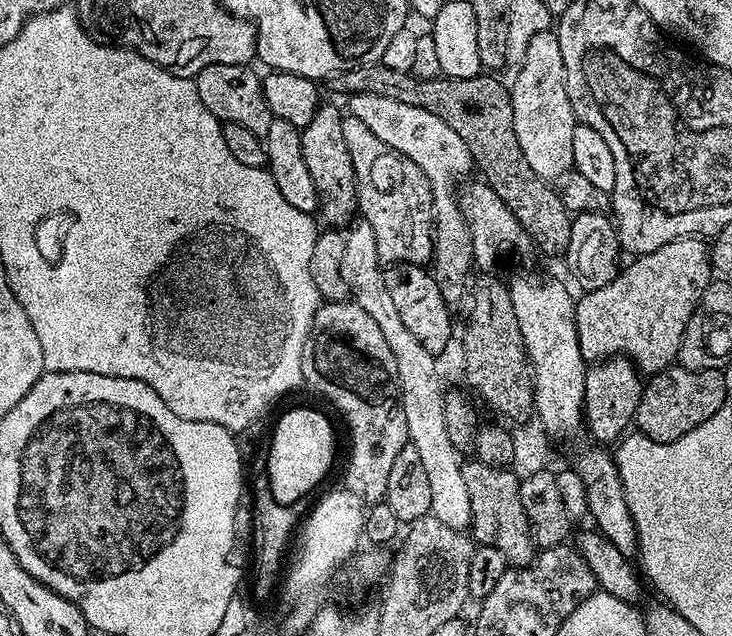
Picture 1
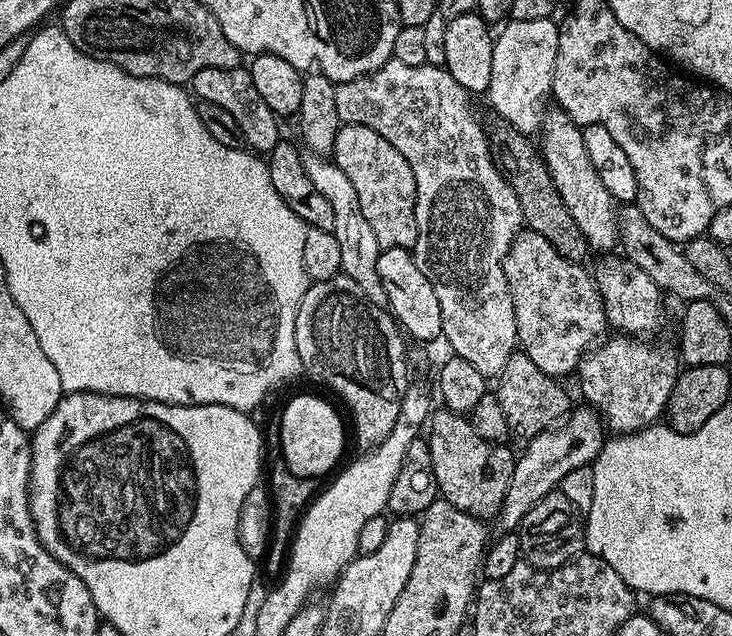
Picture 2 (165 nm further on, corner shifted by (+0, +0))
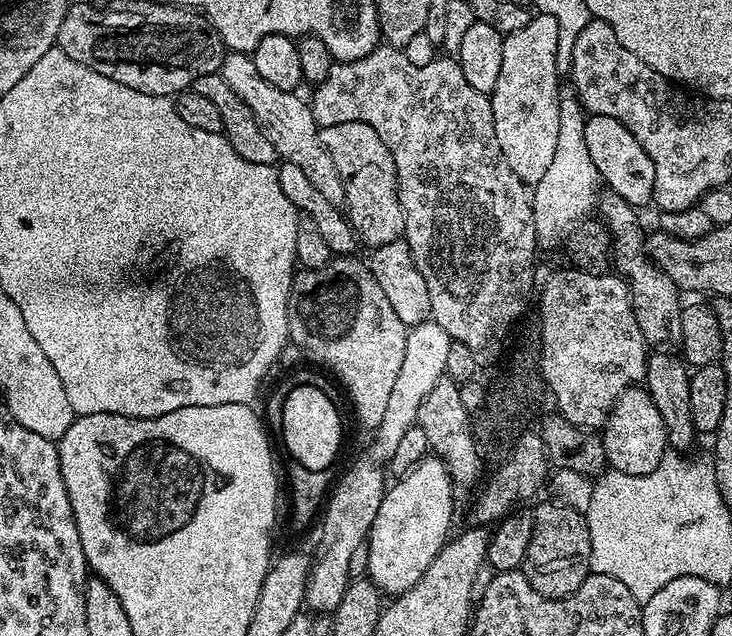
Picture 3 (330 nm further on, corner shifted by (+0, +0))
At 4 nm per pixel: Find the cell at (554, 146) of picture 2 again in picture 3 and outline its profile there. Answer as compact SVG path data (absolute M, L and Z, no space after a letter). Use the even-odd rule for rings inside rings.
M605 191L598 200L599 219L612 235L612 264L615 271L628 281L628 290L632 294L632 309L638 318L645 341L649 345L679 345L682 338L680 310L682 293L661 268L652 261L646 251L646 231L640 225L637 209L613 192Z

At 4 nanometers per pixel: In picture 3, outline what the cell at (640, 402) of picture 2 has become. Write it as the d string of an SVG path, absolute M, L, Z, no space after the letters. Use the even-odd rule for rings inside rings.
M633 386L617 398L608 412L608 421L602 429L602 439L607 467L613 472L622 474L650 474L662 462L669 451L666 426L662 422L662 414L658 414L658 406L650 398L647 387Z

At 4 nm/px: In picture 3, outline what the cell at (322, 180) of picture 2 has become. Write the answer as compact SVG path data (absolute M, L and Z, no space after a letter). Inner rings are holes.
M229 51L224 57L224 65L220 67L219 75L224 81L250 106L254 118L262 126L266 138L274 146L277 157L285 164L299 166L310 178L310 182L326 197L326 202L337 206L344 203L344 180L334 166L334 158L322 146L320 128L312 113L309 101L296 92L278 90L278 86L270 86L262 74L258 74L251 55L243 52Z

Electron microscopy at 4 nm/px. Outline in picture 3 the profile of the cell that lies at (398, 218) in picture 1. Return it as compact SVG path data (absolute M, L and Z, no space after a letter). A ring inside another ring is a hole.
M338 122L334 126L320 128L322 146L334 158L334 166L344 180L344 203L346 215L352 229L356 231L357 241L364 244L368 250L375 250L386 246L386 242L394 242L404 235L404 211L400 201L400 187L398 174L394 166L394 154L386 150L386 142L378 138L378 130L374 126L366 126L366 122Z

